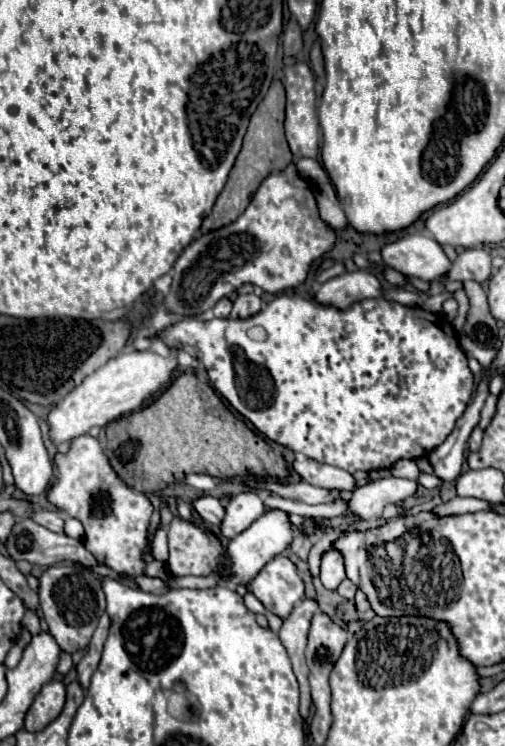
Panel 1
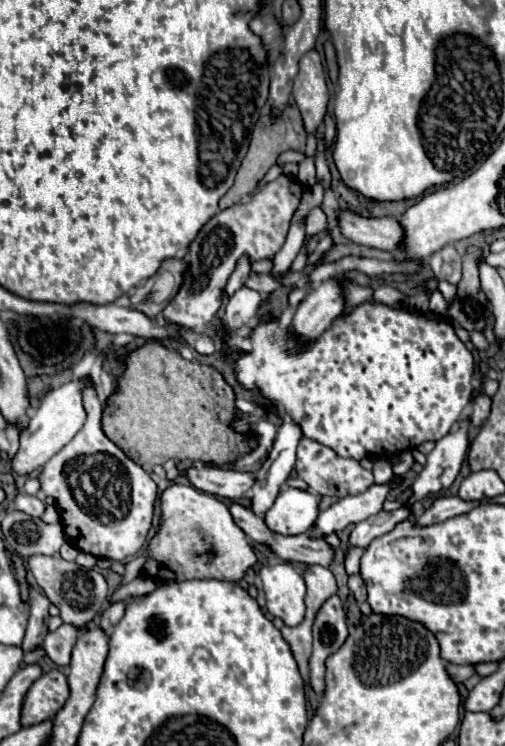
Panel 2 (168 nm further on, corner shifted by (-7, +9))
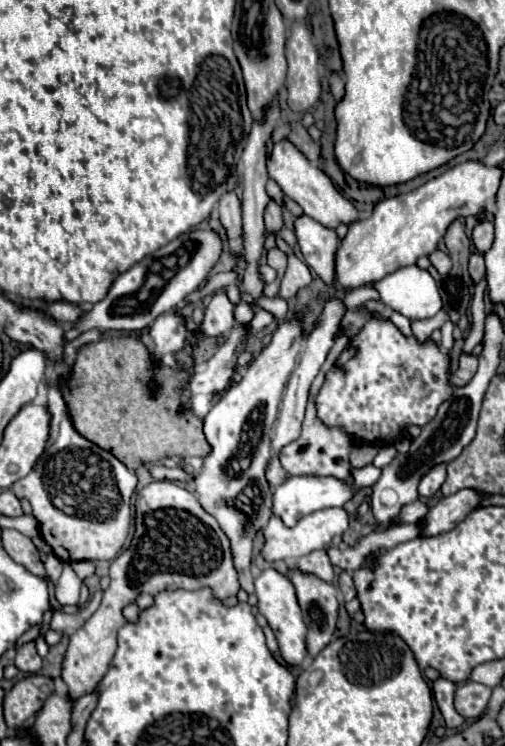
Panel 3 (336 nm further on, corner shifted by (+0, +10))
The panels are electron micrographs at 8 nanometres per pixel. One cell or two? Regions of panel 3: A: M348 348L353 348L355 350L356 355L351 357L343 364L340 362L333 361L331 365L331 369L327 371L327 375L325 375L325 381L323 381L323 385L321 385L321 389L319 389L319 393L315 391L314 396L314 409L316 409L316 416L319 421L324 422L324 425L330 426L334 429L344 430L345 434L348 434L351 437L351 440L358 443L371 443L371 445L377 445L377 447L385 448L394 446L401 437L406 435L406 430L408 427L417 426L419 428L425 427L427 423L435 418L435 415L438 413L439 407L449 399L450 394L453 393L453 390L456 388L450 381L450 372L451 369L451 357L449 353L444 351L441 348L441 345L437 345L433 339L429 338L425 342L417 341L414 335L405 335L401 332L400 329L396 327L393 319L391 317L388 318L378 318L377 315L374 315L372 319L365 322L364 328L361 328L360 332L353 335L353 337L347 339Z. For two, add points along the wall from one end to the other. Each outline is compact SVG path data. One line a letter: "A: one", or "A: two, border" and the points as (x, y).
A: one

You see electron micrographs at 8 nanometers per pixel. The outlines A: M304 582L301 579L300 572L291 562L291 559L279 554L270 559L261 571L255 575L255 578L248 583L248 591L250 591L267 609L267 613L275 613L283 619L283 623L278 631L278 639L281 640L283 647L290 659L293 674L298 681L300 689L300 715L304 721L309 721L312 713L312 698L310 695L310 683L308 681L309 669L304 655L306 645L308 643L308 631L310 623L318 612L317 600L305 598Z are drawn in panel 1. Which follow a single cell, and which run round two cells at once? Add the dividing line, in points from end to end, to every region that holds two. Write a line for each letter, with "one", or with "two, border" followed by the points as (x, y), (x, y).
A: two, border (304, 598), (300, 599), (293, 606), (283, 620)

